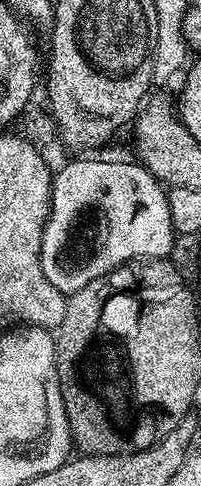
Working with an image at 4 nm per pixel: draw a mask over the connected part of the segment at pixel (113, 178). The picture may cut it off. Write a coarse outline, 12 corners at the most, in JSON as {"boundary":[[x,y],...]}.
{"boundary":[[74,158],[50,182],[44,278],[64,294],[169,257],[167,189]]}

